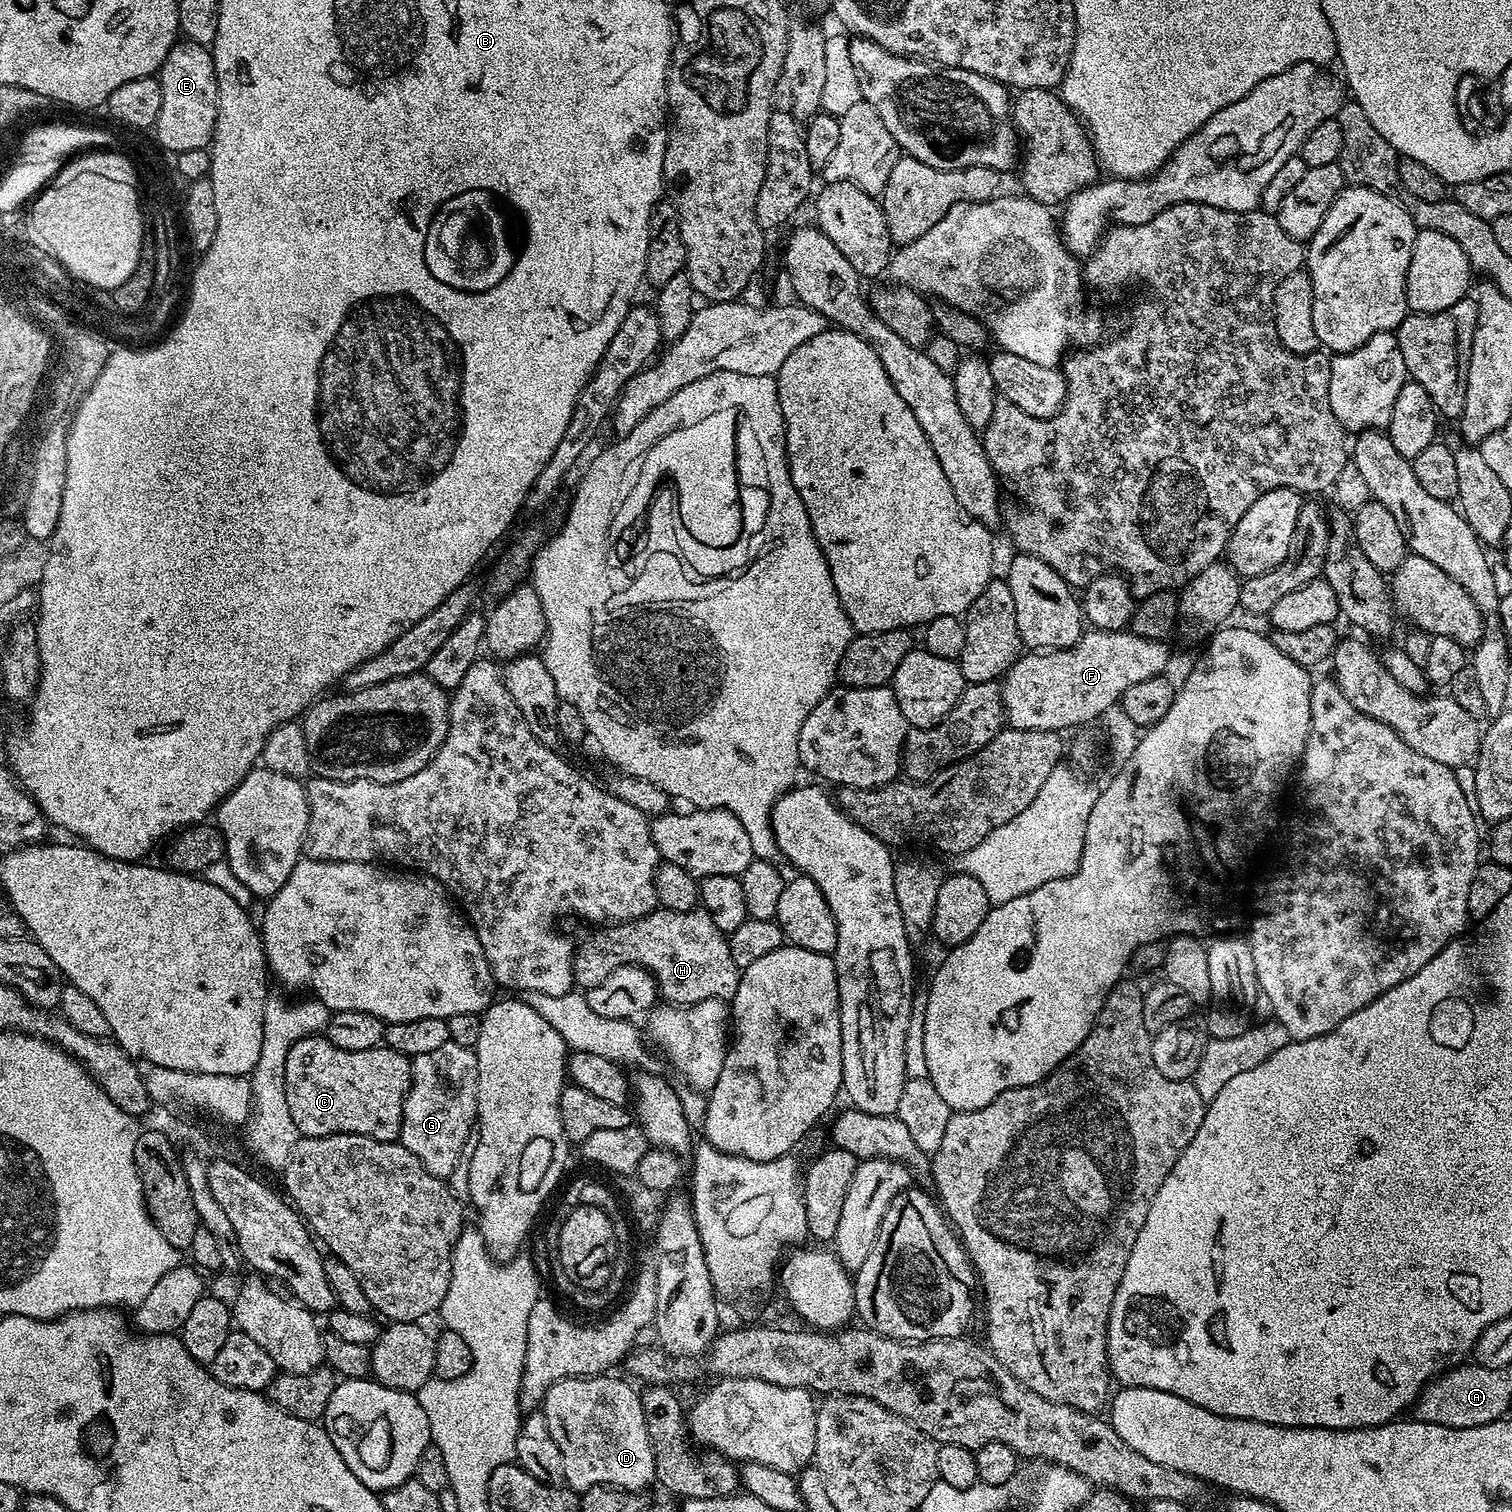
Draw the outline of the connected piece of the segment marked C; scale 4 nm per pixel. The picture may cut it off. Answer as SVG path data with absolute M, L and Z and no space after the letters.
M322 1034L307 1036L295 1040L288 1045L286 1062L284 1063L284 1077L286 1078L286 1102L290 1102L290 1118L294 1118L294 1126L301 1136L333 1136L334 1134L358 1134L375 1140L396 1140L400 1134L400 1115L404 1112L404 1103L408 1097L408 1088L412 1085L412 1061L409 1057L390 1050L387 1046L371 1048L370 1050L338 1050L332 1042Z

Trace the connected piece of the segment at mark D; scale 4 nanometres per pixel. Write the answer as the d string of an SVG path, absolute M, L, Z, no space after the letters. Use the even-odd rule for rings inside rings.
M605 1374L591 1378L560 1380L546 1392L540 1412L544 1415L548 1432L562 1454L563 1481L575 1492L583 1492L596 1485L620 1488L629 1492L642 1492L655 1481L656 1460L652 1440L646 1430L640 1392L632 1389L627 1379L615 1380L615 1375Z

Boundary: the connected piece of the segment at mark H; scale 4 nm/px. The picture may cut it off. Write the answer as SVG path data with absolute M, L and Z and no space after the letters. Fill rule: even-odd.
M699 906L689 912L657 907L655 912L637 920L627 920L625 924L600 926L592 931L596 932L590 933L581 944L578 944L572 957L572 978L581 989L587 990L598 986L598 982L602 982L609 974L614 974L618 966L636 964L639 968L652 973L659 995L670 1004L683 1006L697 1004L703 1000L728 1002L738 990L742 969L736 965L734 958L730 958L728 936L722 930L718 930L718 926L714 926L710 914L706 914Z

